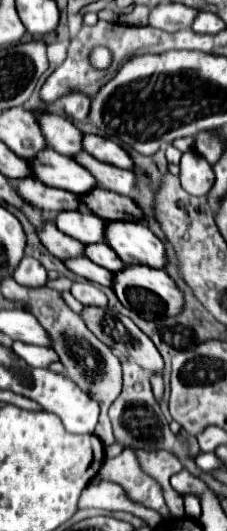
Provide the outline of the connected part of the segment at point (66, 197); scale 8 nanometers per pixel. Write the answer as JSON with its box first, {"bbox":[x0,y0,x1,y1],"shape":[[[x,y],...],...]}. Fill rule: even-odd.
{"bbox":[16,178,84,212],"shape":[[[36,178],[20,180],[16,184],[20,188],[20,196],[34,204],[36,208],[44,212],[64,212],[64,210],[84,210],[84,202],[80,194],[60,190],[60,188],[48,188],[46,184],[40,184]]]}

